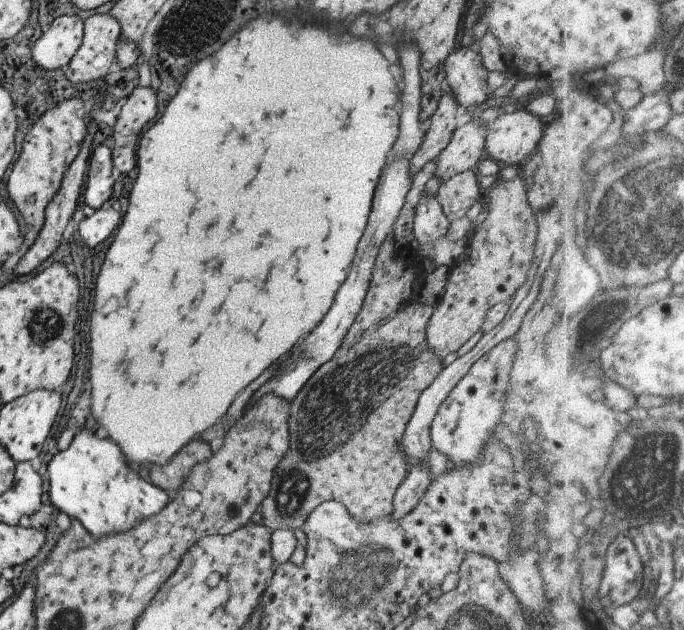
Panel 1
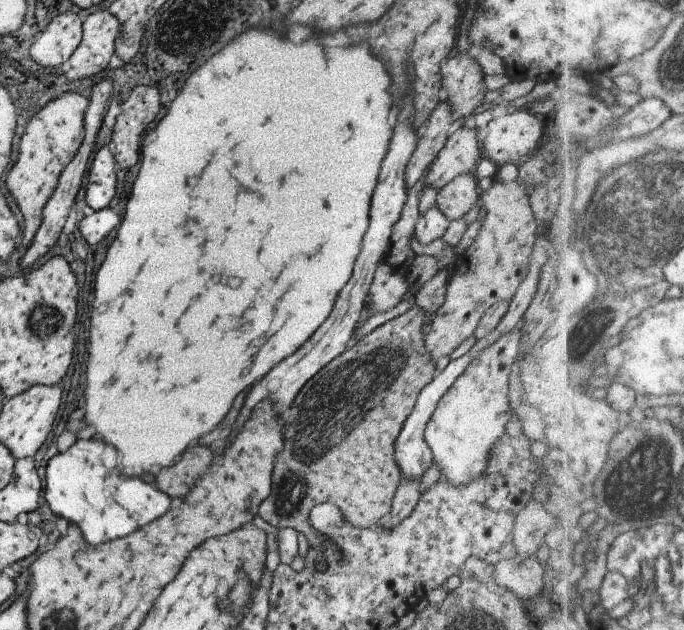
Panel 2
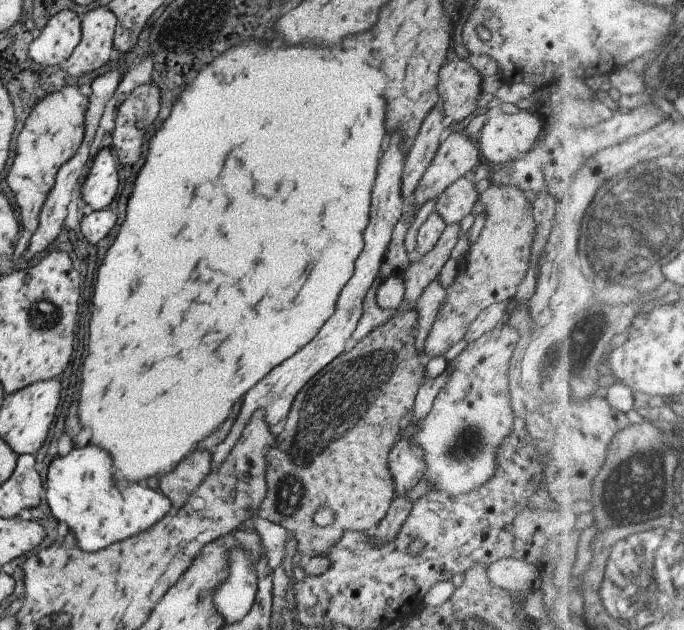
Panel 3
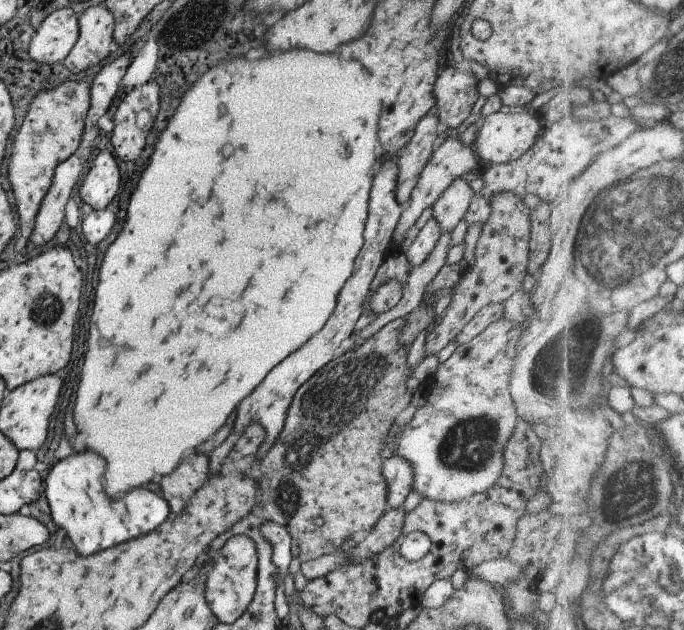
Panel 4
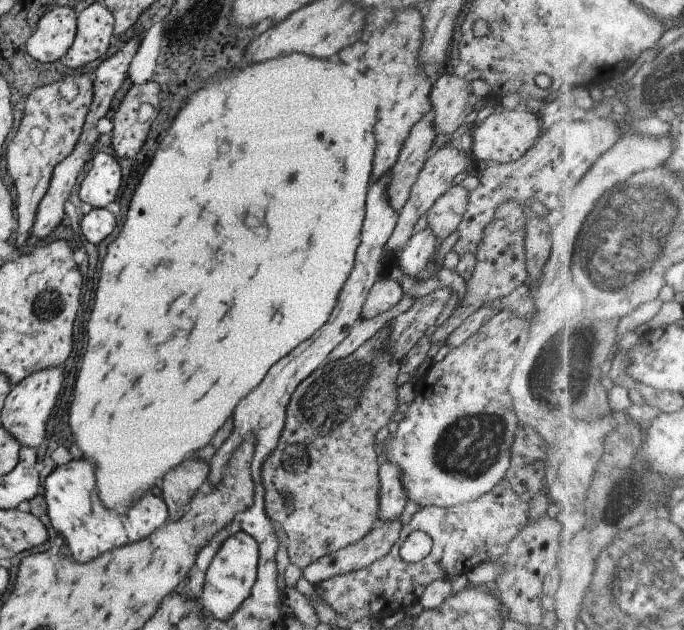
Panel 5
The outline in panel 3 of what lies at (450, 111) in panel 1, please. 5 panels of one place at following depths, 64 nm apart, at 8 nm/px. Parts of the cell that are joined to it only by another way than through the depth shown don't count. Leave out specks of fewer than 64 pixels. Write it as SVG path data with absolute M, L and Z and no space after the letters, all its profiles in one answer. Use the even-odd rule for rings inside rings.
M434 107L422 122L418 134L409 142L408 154L404 160L401 188L402 196L406 201L422 180L430 162L434 160L440 148L440 135L447 126L448 121L444 112Z

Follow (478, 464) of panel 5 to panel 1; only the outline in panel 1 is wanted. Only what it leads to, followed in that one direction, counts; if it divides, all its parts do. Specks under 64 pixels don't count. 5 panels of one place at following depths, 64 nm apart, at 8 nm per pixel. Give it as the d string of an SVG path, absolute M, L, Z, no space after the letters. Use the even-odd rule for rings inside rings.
M510 337L483 354L440 404L430 428L431 446L442 452L451 466L462 468L476 462L482 446L504 419L504 396L509 388L514 348L518 348L518 343Z

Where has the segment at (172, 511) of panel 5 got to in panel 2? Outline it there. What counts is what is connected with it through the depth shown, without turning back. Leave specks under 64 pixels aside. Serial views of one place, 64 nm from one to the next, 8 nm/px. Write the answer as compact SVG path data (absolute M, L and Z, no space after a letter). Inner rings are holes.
M194 446L188 448L174 466L162 468L156 476L156 485L169 497L189 494L190 488L198 482L198 478L206 472L213 460L217 458L208 446Z

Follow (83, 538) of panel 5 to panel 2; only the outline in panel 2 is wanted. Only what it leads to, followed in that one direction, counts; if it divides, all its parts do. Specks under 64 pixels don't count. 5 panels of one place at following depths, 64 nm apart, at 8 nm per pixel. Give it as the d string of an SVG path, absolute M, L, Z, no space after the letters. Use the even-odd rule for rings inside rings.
M78 440L66 452L54 452L44 462L46 475L46 502L57 517L66 518L70 523L76 524L82 530L82 536L88 544L98 546L122 536L136 532L138 528L150 524L152 520L160 518L170 508L170 498L164 492L156 490L140 478L126 478L118 466L118 452L104 442L98 440Z

